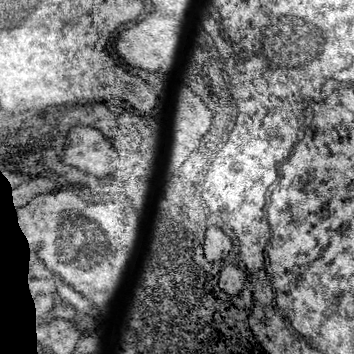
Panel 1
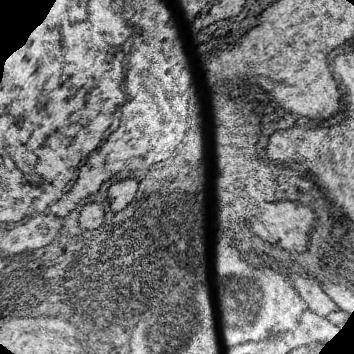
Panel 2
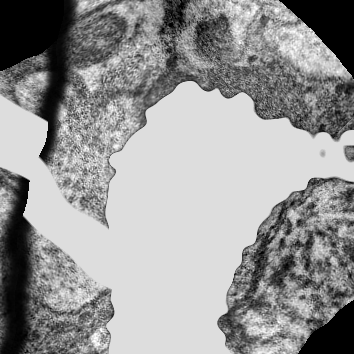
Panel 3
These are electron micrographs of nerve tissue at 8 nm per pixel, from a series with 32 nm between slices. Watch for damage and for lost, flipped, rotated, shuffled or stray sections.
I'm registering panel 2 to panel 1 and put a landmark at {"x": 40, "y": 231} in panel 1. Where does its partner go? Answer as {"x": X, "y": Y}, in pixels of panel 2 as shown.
{"x": 279, "y": 314}

